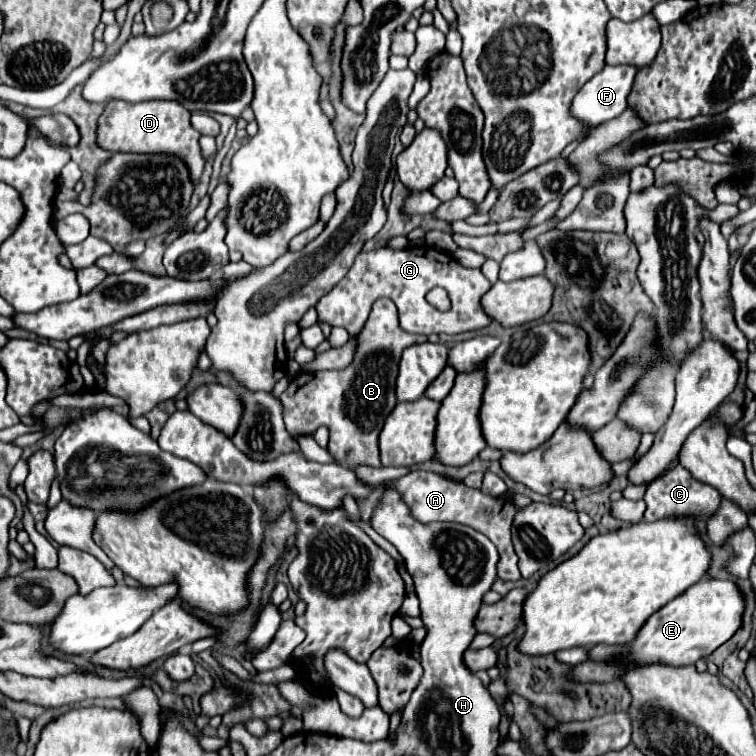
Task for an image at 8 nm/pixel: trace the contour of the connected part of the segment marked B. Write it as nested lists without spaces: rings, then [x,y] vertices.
[[[379,299],[373,309],[371,315],[363,327],[363,331],[357,335],[357,347],[355,347],[355,357],[353,363],[349,363],[345,369],[337,369],[337,371],[317,371],[317,373],[301,373],[297,375],[287,391],[281,395],[281,405],[283,405],[283,421],[287,431],[297,437],[297,435],[311,435],[317,427],[325,425],[329,429],[329,445],[327,451],[331,453],[331,457],[335,459],[337,465],[343,465],[343,469],[355,471],[359,465],[367,465],[367,467],[381,467],[379,461],[379,433],[385,425],[387,415],[393,411],[393,407],[397,405],[397,397],[395,397],[395,379],[397,379],[397,365],[401,359],[403,349],[415,345],[415,343],[423,343],[427,341],[425,335],[413,335],[407,333],[399,327],[399,319],[397,319],[397,307],[395,303],[391,303],[389,299]]]

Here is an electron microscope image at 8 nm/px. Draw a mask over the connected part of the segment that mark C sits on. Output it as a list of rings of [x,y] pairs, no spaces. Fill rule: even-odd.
[[[677,465],[665,477],[651,481],[647,485],[643,501],[647,503],[645,521],[659,521],[659,519],[665,519],[671,515],[689,515],[689,517],[695,517],[699,521],[699,531],[705,533],[705,519],[713,515],[719,499],[717,499],[717,491],[711,485],[697,481],[685,467]]]

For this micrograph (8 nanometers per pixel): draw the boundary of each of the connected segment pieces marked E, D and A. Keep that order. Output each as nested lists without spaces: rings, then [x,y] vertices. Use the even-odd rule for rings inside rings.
[[[703,577],[647,619],[637,639],[629,643],[627,663],[657,663],[659,659],[663,659],[663,663],[695,663],[707,659],[741,627],[743,611],[745,597],[733,581]]]
[[[145,101],[145,103],[119,103],[105,105],[97,121],[97,145],[111,153],[139,153],[139,155],[173,155],[181,159],[193,183],[203,173],[203,155],[199,133],[189,123],[189,111],[175,101]]]
[[[411,471],[409,475],[405,475],[397,481],[391,481],[389,485],[395,485],[397,491],[401,491],[403,499],[409,503],[413,515],[419,521],[423,521],[423,523],[459,521],[459,523],[469,525],[475,531],[487,535],[495,543],[495,547],[499,549],[497,577],[505,579],[505,581],[519,581],[521,579],[521,573],[517,569],[517,555],[515,555],[515,549],[511,543],[511,521],[515,515],[515,509],[521,509],[527,503],[531,503],[529,497],[511,495],[511,493],[505,493],[501,497],[489,497],[489,495],[483,495],[479,489],[471,489],[471,487],[463,485],[461,481],[443,479],[431,471]]]

